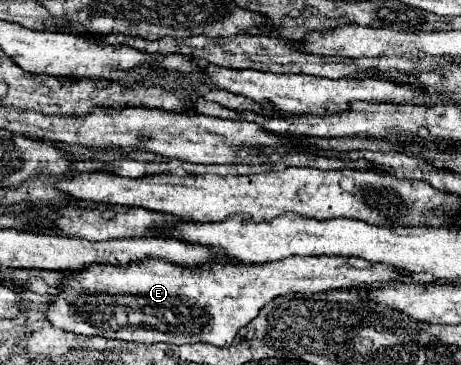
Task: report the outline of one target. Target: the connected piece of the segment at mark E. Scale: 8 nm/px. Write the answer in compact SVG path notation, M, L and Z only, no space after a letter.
M288 257L282 261L268 261L268 263L218 263L216 267L180 267L176 263L168 263L166 259L144 259L132 261L126 267L112 267L112 265L90 265L78 271L66 273L60 283L60 293L52 295L50 307L46 311L46 319L62 329L76 335L100 335L118 341L132 341L142 345L154 343L170 343L170 345L184 345L184 343L210 343L216 347L228 347L244 325L248 325L258 311L270 303L274 297L282 297L288 293L324 293L332 289L356 289L368 287L374 283L386 281L402 281L406 275L394 267L384 263L368 263L364 259L352 257Z

